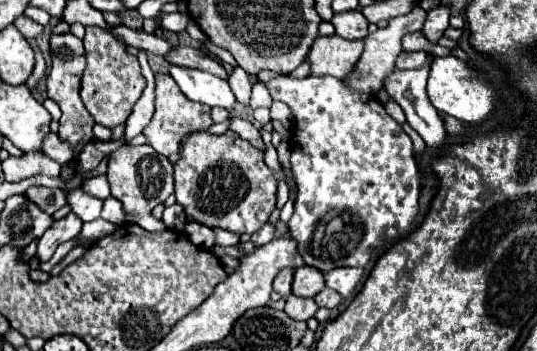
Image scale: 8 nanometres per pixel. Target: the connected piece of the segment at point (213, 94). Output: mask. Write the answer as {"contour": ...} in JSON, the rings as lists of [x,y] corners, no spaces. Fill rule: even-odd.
{"contour":[[[171,66],[169,76],[177,82],[179,90],[193,102],[199,102],[199,104],[205,104],[211,108],[221,106],[227,110],[233,110],[233,106],[237,102],[227,80],[213,76],[211,72]]]}

